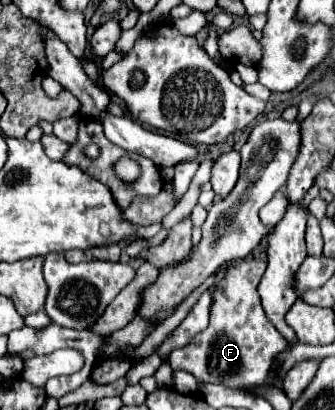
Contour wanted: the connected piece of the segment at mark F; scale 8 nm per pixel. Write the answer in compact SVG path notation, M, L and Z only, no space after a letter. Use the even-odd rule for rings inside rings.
M246 257L242 261L236 261L228 267L226 277L216 285L212 293L212 307L210 307L210 323L204 331L196 333L184 347L174 349L168 355L168 361L172 369L186 369L202 383L220 383L230 389L242 389L242 387L258 387L260 381L266 381L268 369L272 367L272 361L278 353L286 351L284 337L270 325L266 319L266 313L260 305L258 297L258 281L262 279L262 273L266 271L266 261L256 261L252 257Z

